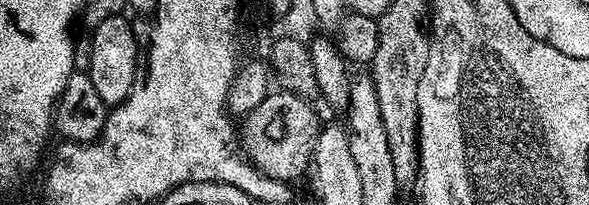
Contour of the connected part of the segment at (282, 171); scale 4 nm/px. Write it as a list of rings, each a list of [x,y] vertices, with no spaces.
[[[272,92],[253,111],[243,115],[244,127],[238,130],[238,146],[261,174],[292,184],[295,178],[309,173],[322,125],[322,119],[312,105],[309,99],[299,98],[296,94]]]

